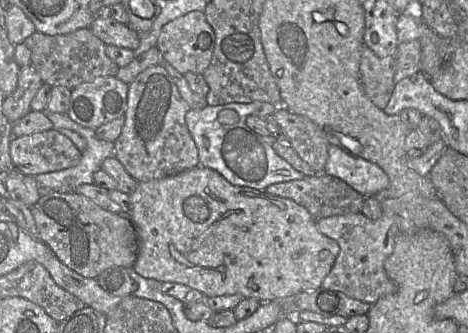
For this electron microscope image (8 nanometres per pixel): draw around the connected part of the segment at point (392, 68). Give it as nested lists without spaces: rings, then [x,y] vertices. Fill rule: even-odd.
[[[419,40],[399,43],[395,52],[385,58],[377,57],[363,45],[360,74],[363,89],[371,102],[384,110],[396,84],[420,71]]]

